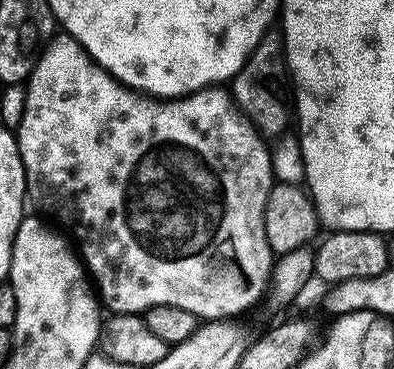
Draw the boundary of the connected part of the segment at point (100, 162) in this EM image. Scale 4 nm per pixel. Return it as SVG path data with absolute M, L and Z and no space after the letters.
M65 34L51 35L43 47L30 75L26 89L24 118L16 130L18 148L26 171L26 191L31 201L35 200L44 211L78 231L81 259L100 293L100 300L114 314L145 314L152 306L180 306L206 322L218 322L223 318L238 318L245 308L250 308L258 299L263 299L272 271L272 253L264 234L264 206L268 194L274 189L276 177L272 152L250 119L234 102L234 97L225 87L211 86L191 92L188 96L159 98L122 84L112 73L100 67L76 42Z

